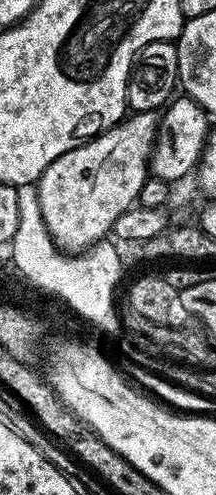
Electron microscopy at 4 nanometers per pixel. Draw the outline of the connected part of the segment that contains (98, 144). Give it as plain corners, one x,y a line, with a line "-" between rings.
133,112
114,128
108,128
78,148
67,150
55,158
47,170
43,170
36,183
39,210
51,239
63,253
82,253
93,244
104,241
121,217
130,211
129,207
137,204
139,190
143,190
143,182
150,175
149,158
153,154
153,142
157,139
158,123
157,112

